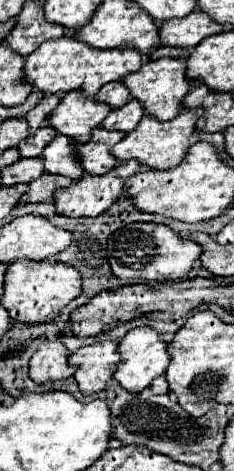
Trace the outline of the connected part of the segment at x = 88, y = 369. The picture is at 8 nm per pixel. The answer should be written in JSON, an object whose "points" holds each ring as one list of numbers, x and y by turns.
{"points":[[114,339,86,345,68,357,68,365,76,367,74,379,84,395,102,391,106,381,114,375,116,363,118,343]]}

